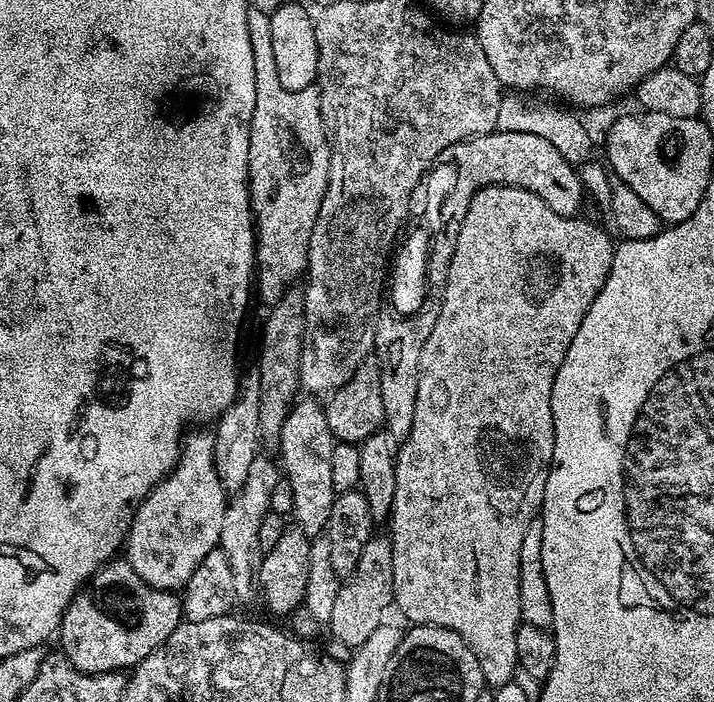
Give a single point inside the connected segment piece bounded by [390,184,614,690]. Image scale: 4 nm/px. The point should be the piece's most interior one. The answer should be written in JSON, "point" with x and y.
{"point":[470,478]}

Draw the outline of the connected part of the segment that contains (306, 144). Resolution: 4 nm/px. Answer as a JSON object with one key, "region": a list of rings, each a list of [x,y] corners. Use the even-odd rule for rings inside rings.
{"region":[[[257,8],[248,9],[246,26],[250,29],[250,47],[254,50],[254,82],[256,83],[256,97],[254,98],[254,118],[250,122],[250,162],[248,163],[248,202],[252,205],[252,215],[256,225],[256,274],[254,277],[254,292],[264,306],[277,304],[288,289],[297,283],[296,279],[303,277],[308,270],[308,247],[310,246],[310,234],[314,234],[314,226],[318,218],[318,210],[322,206],[322,198],[326,194],[328,175],[330,174],[330,158],[332,157],[332,145],[330,132],[324,123],[320,113],[320,90],[313,86],[297,92],[284,90],[279,85],[278,75],[274,64],[273,43],[271,41],[271,18],[269,13]]]}

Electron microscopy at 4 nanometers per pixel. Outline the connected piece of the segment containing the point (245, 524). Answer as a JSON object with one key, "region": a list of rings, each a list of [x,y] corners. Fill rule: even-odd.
{"region":[[[258,454],[250,465],[250,474],[246,474],[246,482],[242,482],[242,490],[231,493],[228,509],[222,518],[219,547],[230,562],[230,571],[234,578],[234,594],[241,605],[257,599],[260,590],[260,563],[265,551],[259,546],[259,530],[262,520],[271,511],[270,498],[274,486],[282,477],[277,461],[265,454]]]}

